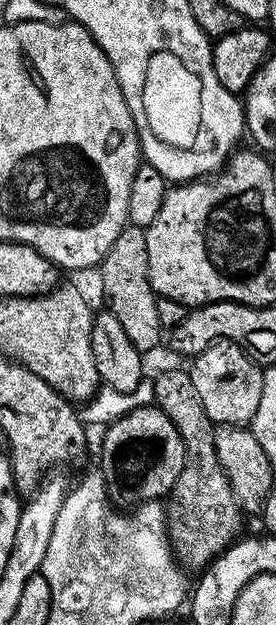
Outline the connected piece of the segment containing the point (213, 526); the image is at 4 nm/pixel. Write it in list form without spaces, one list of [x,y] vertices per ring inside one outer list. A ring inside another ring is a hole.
[[[186,369],[167,370],[154,375],[154,405],[173,420],[181,440],[185,444],[185,464],[177,484],[169,495],[169,537],[175,557],[184,567],[206,567],[236,541],[239,529],[243,526],[245,515],[235,503],[233,488],[217,460],[215,451],[215,426],[193,388],[193,380]]]

